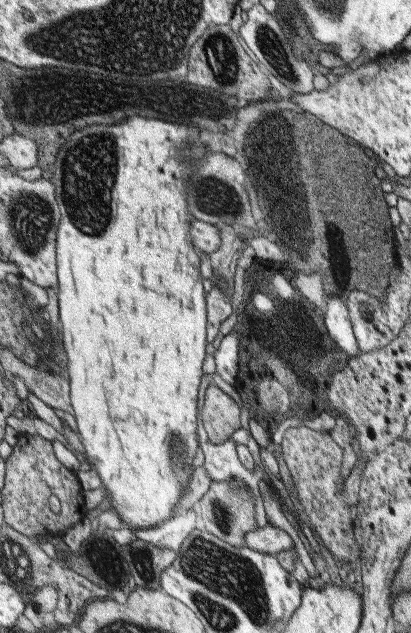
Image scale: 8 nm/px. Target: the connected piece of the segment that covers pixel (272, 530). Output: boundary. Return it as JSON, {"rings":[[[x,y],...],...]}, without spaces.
{"rings":[[[271,524],[248,532],[245,535],[244,546],[255,552],[277,555],[279,552],[294,549],[293,538],[288,532]]]}

